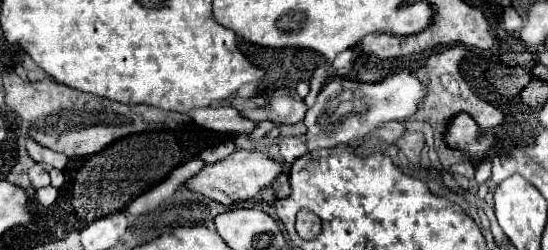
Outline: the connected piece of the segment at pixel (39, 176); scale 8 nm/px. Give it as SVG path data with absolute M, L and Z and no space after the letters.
M34 165L30 167L28 171L34 187L48 187L50 185L50 175L48 175L48 169L44 165Z

